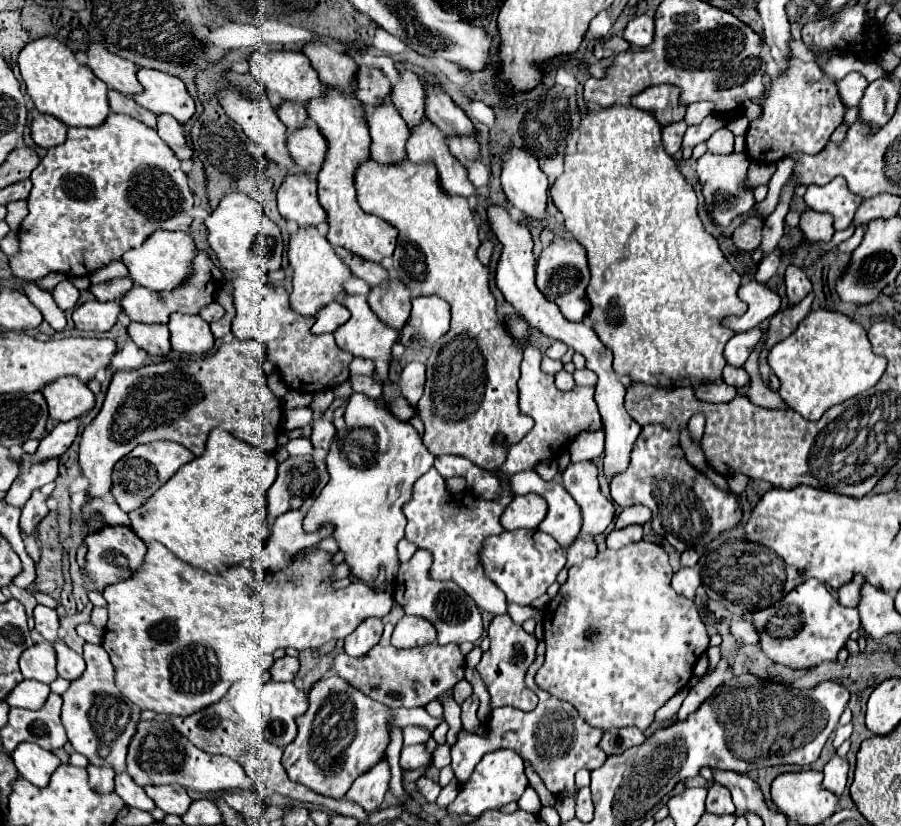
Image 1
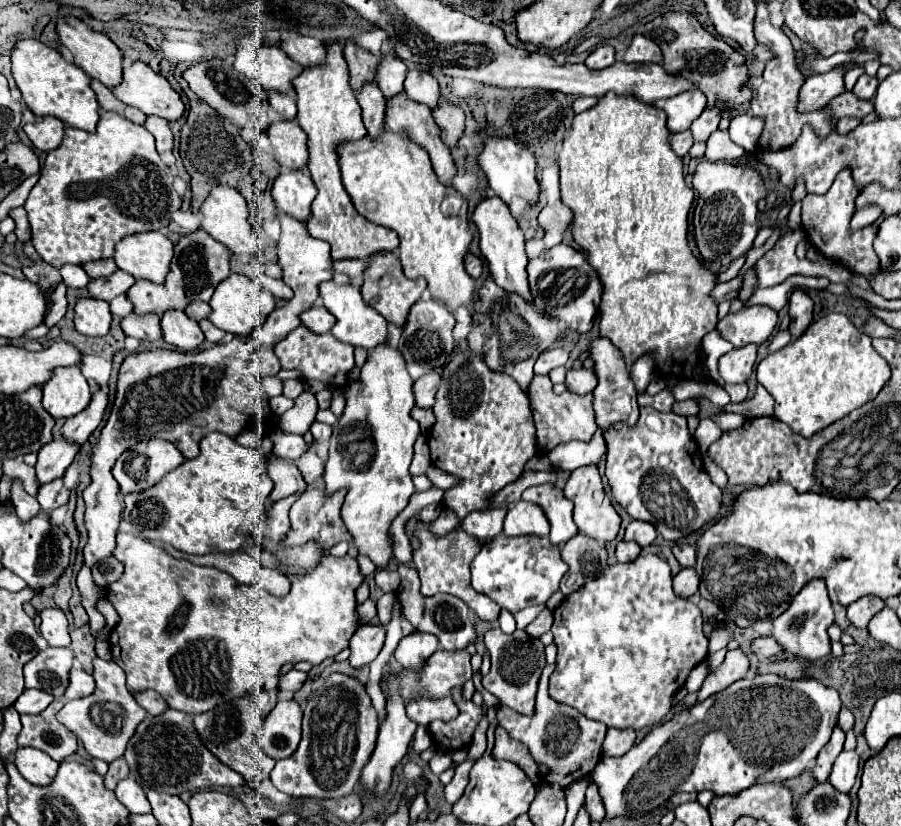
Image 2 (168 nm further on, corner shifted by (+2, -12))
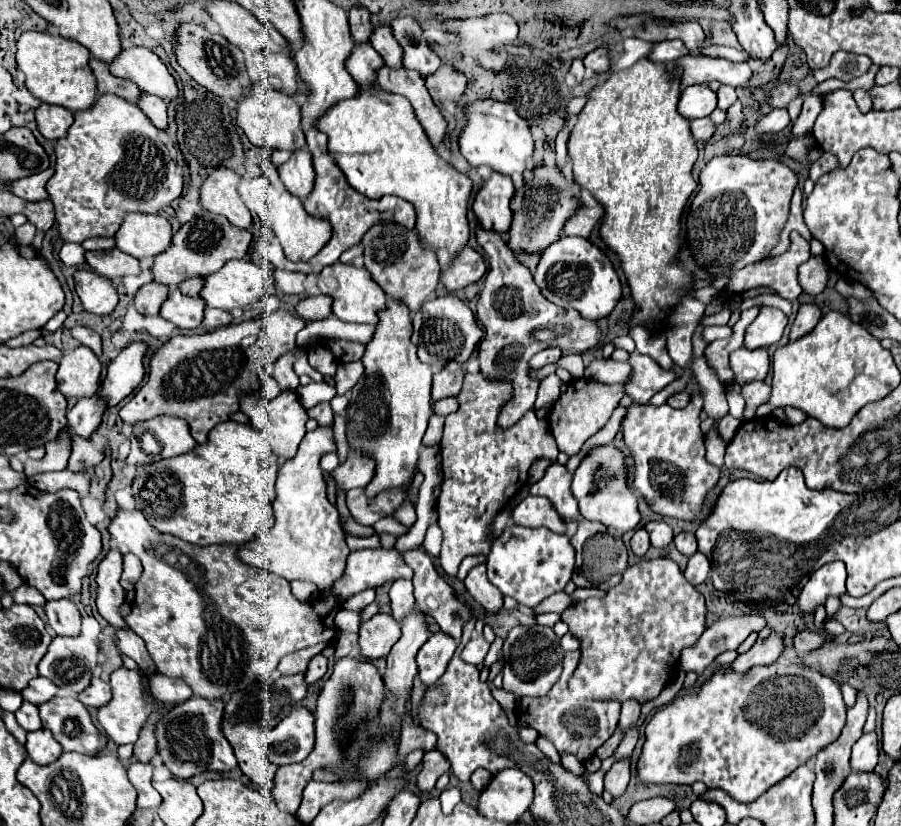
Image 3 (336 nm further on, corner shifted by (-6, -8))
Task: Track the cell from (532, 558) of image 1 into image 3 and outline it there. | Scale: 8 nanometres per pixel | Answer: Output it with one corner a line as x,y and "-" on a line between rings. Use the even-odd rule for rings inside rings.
510,520
504,532
494,540
486,566
488,580
498,586
500,592
532,608
544,598
564,590
564,586
572,578
574,548
566,534
556,534
548,528
526,528

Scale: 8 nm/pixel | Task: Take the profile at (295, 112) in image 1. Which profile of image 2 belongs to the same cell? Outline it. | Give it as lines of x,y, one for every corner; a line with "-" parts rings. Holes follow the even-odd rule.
272,92
270,94
270,106
272,106
272,110
276,110
276,114
282,120
294,120
296,118
296,100
290,94
286,96
286,94

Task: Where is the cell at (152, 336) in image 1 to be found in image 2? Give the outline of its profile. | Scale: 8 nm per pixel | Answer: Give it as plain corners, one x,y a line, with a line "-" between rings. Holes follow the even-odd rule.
130,314
122,320
122,330
126,336
132,336
136,340
148,340
148,342
162,340
160,318
156,314
146,314
146,316

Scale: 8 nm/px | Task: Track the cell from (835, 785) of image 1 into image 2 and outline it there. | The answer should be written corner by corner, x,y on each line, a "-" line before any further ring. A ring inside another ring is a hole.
854,750
842,752
834,762
834,768
832,768
828,782
838,792
848,792
854,786
854,780
856,780
856,774
858,774
858,762
860,762
860,756

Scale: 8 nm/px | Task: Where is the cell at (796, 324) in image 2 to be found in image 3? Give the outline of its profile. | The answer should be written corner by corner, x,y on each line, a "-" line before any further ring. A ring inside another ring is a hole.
802,304
800,310
798,310
798,314
796,314
796,320
794,320
792,328
790,328
788,338
792,342
798,340
798,338
802,338
804,334
808,334
818,324
820,318
822,318
822,314
820,314
818,306
814,306
814,304

